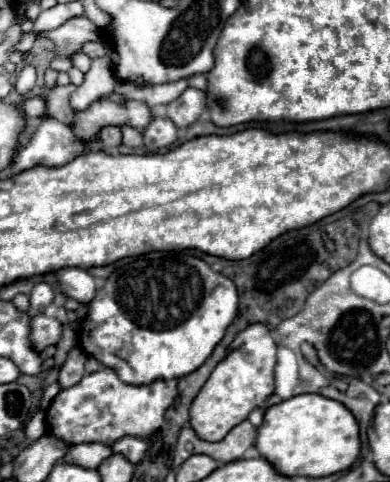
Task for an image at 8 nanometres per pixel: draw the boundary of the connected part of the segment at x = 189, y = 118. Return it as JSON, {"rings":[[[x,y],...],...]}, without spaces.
{"rings":[[[188,88],[180,98],[166,104],[164,110],[178,128],[190,128],[204,112],[204,92]]]}

